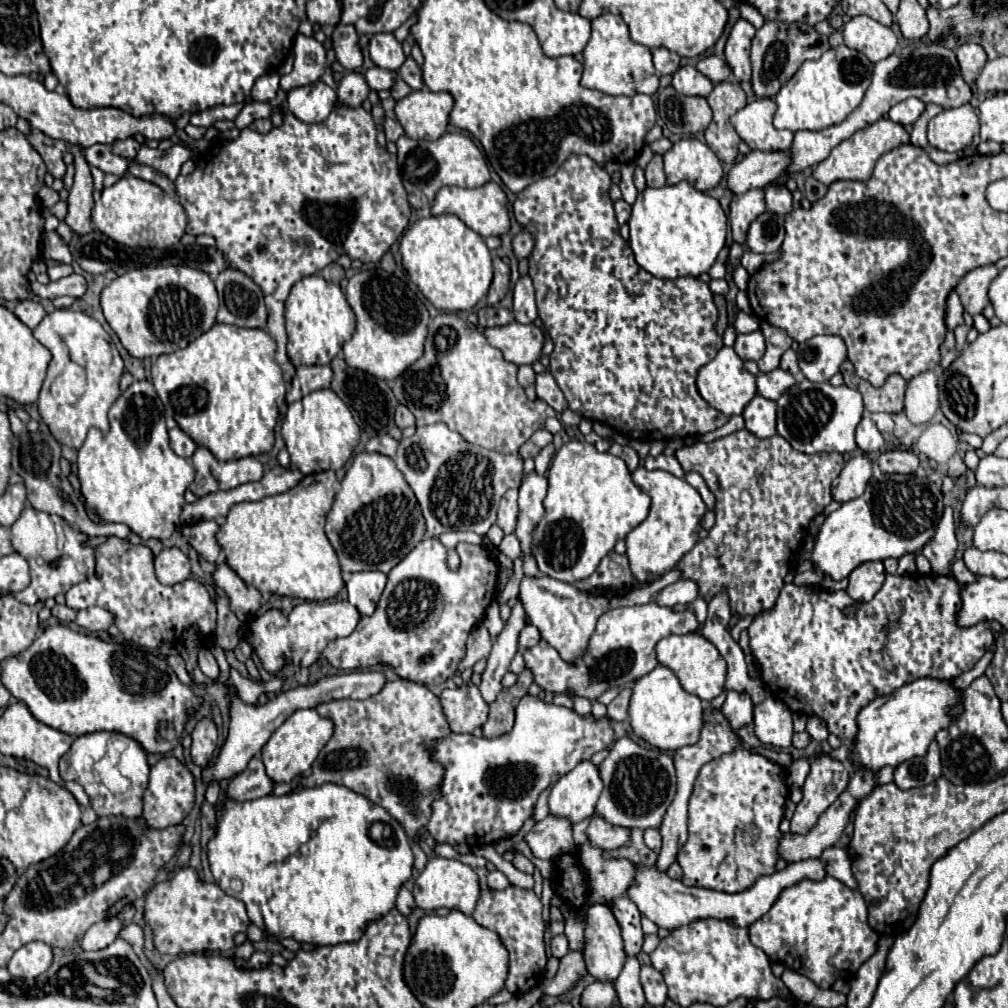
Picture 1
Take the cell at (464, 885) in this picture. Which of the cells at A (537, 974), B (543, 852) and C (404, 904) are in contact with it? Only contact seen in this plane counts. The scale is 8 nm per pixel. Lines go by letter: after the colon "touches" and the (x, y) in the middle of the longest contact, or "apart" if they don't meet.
A: touches (477, 901)
B: apart
C: touches (414, 898)

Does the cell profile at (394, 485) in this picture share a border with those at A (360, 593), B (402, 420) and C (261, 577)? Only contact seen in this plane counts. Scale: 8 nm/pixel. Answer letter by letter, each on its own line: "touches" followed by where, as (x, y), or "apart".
A: touches (370, 570)
B: apart
C: touches (324, 527)

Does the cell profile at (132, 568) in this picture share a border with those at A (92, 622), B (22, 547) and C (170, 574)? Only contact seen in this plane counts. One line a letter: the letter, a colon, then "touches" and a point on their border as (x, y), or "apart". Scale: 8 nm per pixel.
A: touches (99, 607)
B: touches (86, 577)
C: touches (164, 583)

